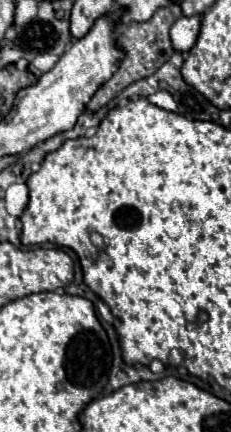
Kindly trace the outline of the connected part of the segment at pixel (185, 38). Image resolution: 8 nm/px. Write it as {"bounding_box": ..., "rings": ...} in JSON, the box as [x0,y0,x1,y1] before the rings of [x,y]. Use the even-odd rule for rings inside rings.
{"bounding_box":[170,16,200,52],"rings":[[[182,16],[180,20],[174,22],[174,26],[170,28],[170,40],[174,44],[176,52],[188,52],[198,38],[200,32],[200,16]]]}

